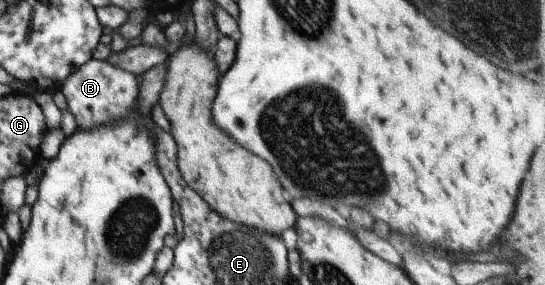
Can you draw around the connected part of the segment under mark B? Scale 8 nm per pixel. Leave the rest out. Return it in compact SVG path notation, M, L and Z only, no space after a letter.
M92 58L90 62L69 75L61 86L60 90L67 99L67 107L77 123L77 128L87 131L93 126L125 120L135 106L139 84L131 72L111 65L108 61Z

